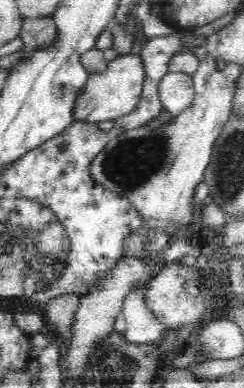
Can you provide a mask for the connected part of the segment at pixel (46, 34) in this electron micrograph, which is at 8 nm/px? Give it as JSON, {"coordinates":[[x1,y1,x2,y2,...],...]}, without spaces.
{"coordinates":[[49,16,36,19,23,18,19,36,23,41,23,49,30,54,33,50,52,46,56,42,57,25]]}

